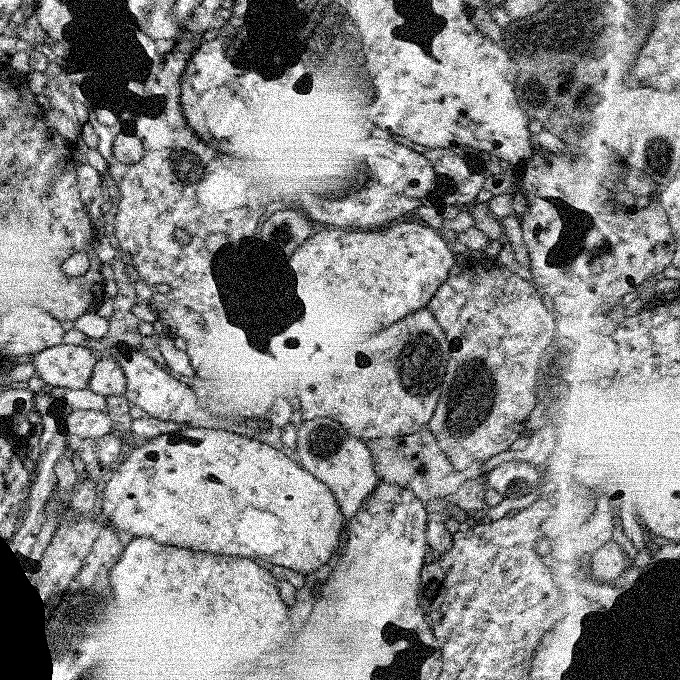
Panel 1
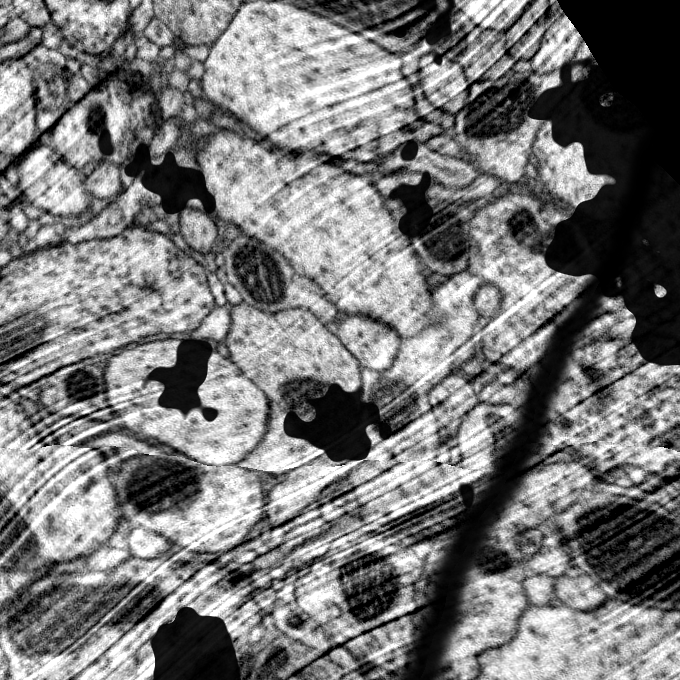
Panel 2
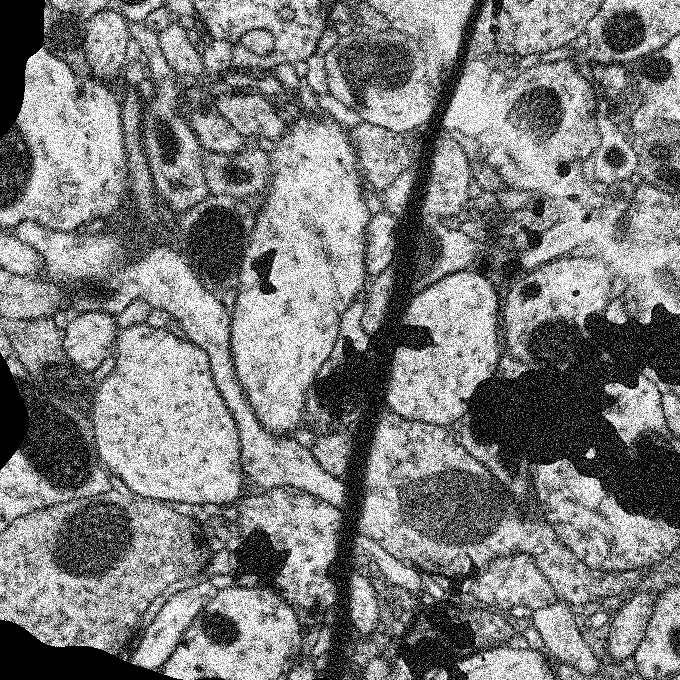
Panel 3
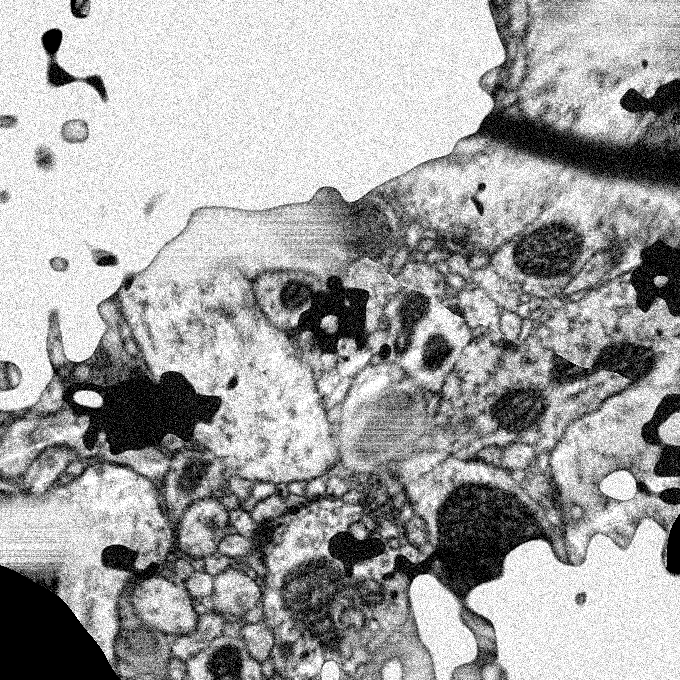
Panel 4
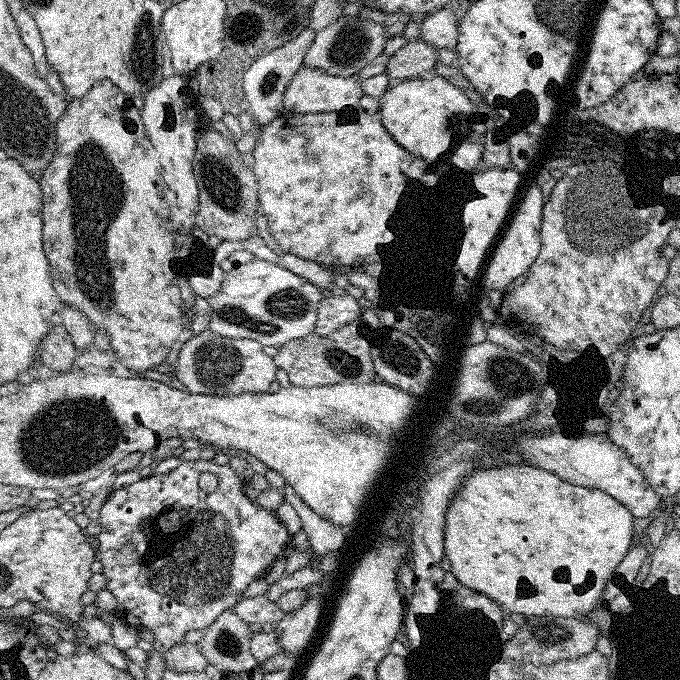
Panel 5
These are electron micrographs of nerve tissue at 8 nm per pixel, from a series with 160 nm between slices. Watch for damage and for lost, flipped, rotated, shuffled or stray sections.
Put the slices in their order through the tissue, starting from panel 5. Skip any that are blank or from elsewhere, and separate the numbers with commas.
5, 4, 3, 2, 1

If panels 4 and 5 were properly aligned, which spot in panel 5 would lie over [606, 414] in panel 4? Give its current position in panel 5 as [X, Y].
[27, 227]

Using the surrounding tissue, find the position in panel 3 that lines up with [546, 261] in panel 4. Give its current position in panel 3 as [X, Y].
[531, 102]

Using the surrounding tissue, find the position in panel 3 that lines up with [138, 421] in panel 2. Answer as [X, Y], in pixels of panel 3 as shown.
[491, 359]

